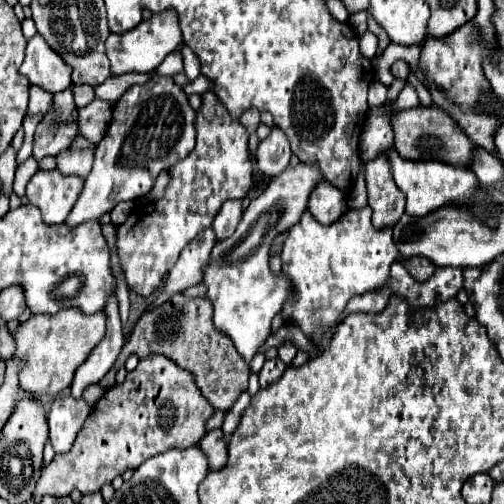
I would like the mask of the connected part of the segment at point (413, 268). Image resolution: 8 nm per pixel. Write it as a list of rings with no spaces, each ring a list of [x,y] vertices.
[[[398,257],[398,261],[406,267],[406,271],[418,281],[418,283],[424,283],[432,273],[434,273],[434,263],[430,263],[428,259],[422,259],[422,257]]]

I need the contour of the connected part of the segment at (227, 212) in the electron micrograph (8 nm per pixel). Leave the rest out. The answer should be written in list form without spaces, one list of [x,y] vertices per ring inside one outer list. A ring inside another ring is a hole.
[[[226,201],[212,223],[216,241],[228,239],[234,233],[240,217],[242,217],[242,201]]]

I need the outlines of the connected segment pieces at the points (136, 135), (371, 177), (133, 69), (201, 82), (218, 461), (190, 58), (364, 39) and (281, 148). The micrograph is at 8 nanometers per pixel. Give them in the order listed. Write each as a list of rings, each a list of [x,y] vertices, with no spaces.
[[[154,77],[144,85],[132,85],[114,105],[108,131],[96,145],[94,167],[64,225],[76,229],[88,219],[100,219],[104,213],[110,213],[120,201],[146,195],[154,187],[156,177],[182,161],[194,145],[196,111],[172,77]]]
[[[386,155],[366,165],[366,185],[368,185],[368,205],[372,207],[372,223],[376,229],[394,227],[404,213],[404,195],[398,191],[390,169],[386,167]]]
[[[166,9],[160,13],[154,13],[150,19],[142,21],[134,29],[110,35],[106,41],[106,55],[110,59],[112,75],[124,75],[124,73],[150,73],[154,71],[168,53],[184,47],[182,31],[178,27],[178,15],[174,9]]]
[[[200,75],[196,81],[192,81],[190,85],[186,85],[184,87],[184,91],[188,93],[188,95],[192,95],[192,93],[206,93],[206,91],[214,91],[214,83],[208,79],[208,77],[204,77],[204,75]]]
[[[214,429],[214,431],[206,433],[198,445],[208,455],[208,467],[210,467],[210,471],[218,471],[218,469],[222,469],[226,465],[228,443],[224,441],[222,429]]]
[[[190,47],[182,49],[182,57],[184,57],[184,67],[186,67],[186,77],[188,79],[196,79],[200,75],[200,59],[194,51],[190,51]]]
[[[366,31],[364,35],[360,35],[360,51],[366,57],[374,57],[376,51],[378,51],[378,47],[380,47],[380,39],[372,31]]]
[[[272,127],[270,135],[260,143],[256,159],[258,159],[258,169],[260,173],[268,175],[268,177],[276,177],[280,175],[290,161],[290,143],[288,137],[284,135],[284,131],[280,127]]]

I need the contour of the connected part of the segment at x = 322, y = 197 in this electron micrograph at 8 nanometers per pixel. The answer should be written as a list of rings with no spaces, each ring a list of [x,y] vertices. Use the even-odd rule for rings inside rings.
[[[328,181],[318,183],[318,187],[310,195],[308,211],[322,223],[332,225],[336,223],[346,211],[346,193],[334,187]]]

